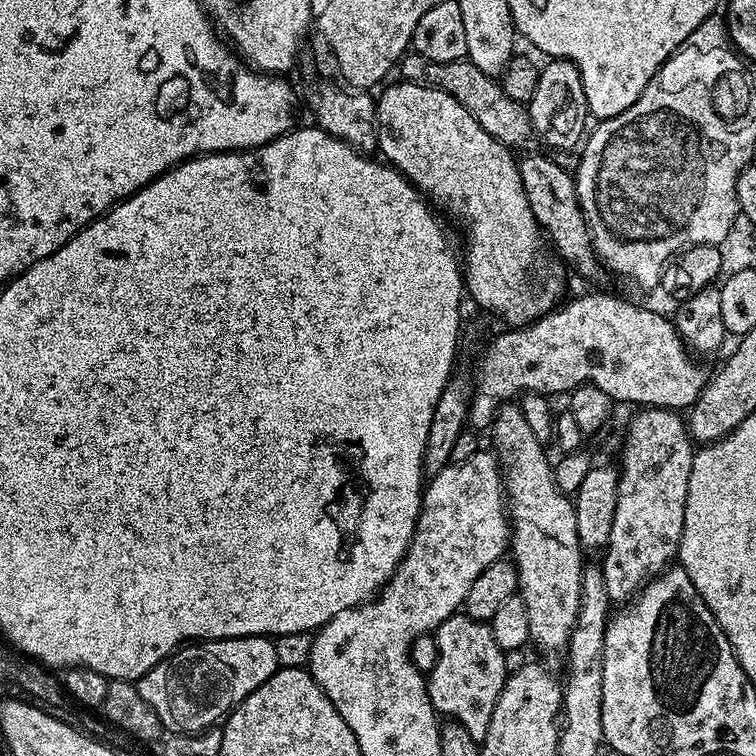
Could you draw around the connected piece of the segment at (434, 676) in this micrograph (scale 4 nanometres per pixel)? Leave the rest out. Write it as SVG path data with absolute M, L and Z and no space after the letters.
M463 614L446 618L446 622L436 627L434 635L438 662L434 662L434 670L426 676L432 707L441 717L466 726L470 738L479 742L484 739L498 694L502 694L504 681L510 675L504 661L505 651L494 642L491 623Z

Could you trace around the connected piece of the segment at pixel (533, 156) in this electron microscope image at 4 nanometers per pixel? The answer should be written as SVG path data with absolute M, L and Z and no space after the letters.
M528 150L519 157L522 186L526 190L526 198L530 202L530 210L539 222L541 229L552 239L554 247L560 251L559 259L565 265L577 268L582 275L588 276L598 268L598 257L592 251L592 236L588 232L588 223L580 209L576 197L576 182L571 171L568 172L560 164L547 160L544 156Z

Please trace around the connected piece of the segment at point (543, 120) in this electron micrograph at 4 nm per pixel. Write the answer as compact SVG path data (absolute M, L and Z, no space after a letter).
M552 58L547 63L539 69L537 90L527 102L528 120L537 141L541 140L552 148L572 148L576 143L577 147L586 136L584 123L590 120L580 71L572 60Z

